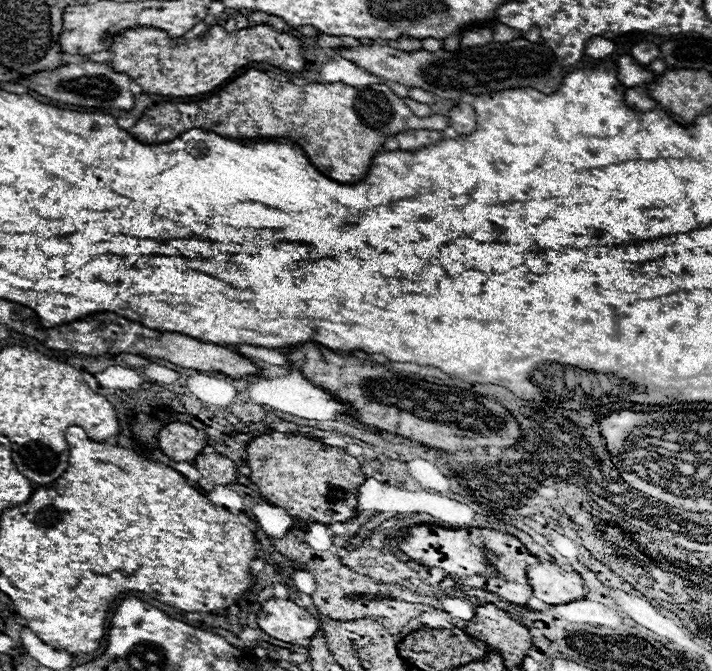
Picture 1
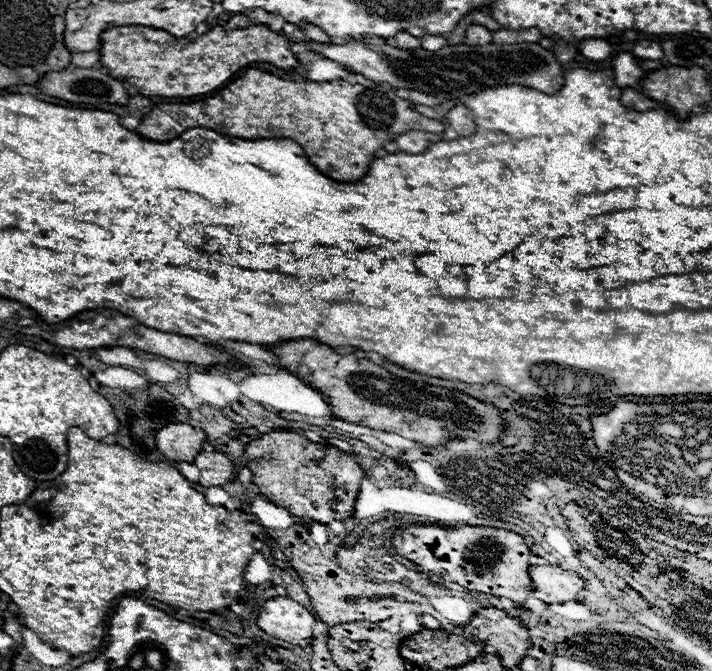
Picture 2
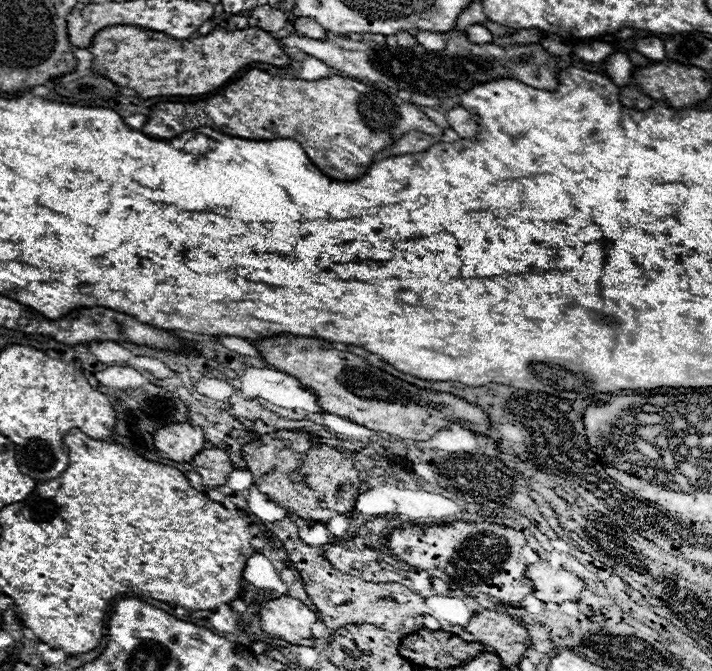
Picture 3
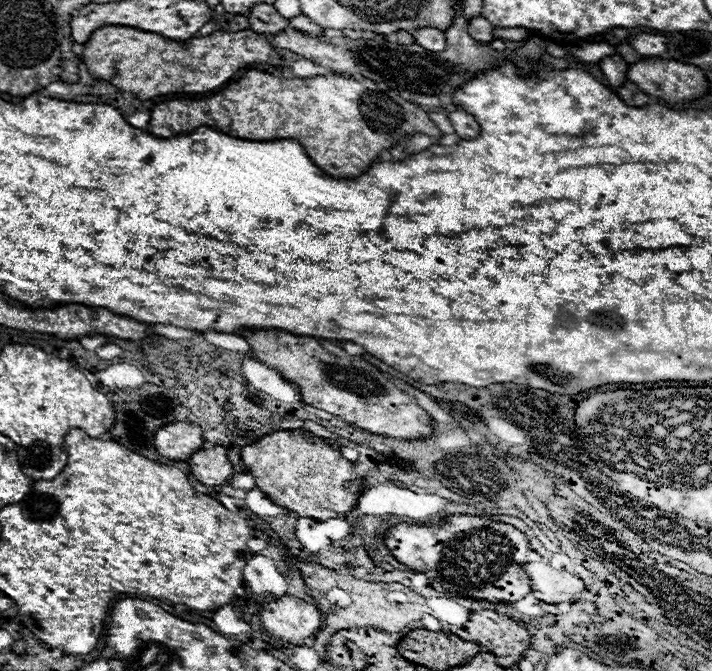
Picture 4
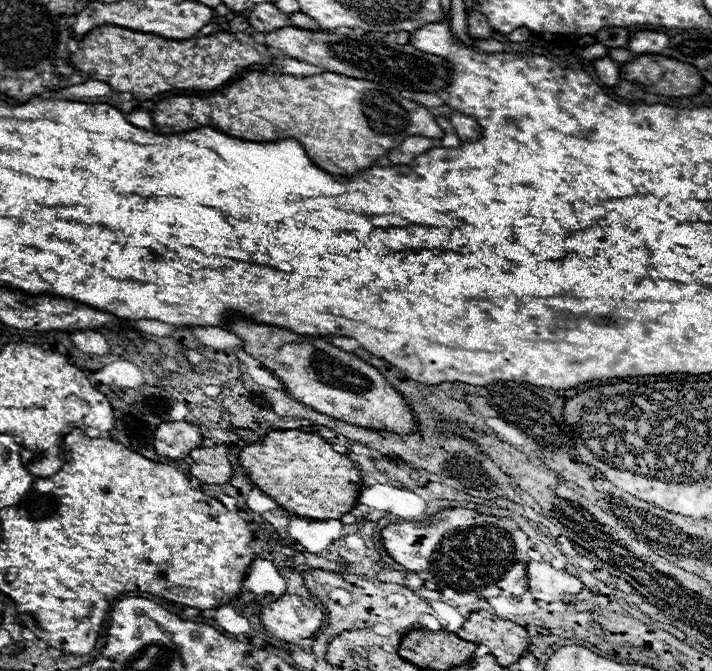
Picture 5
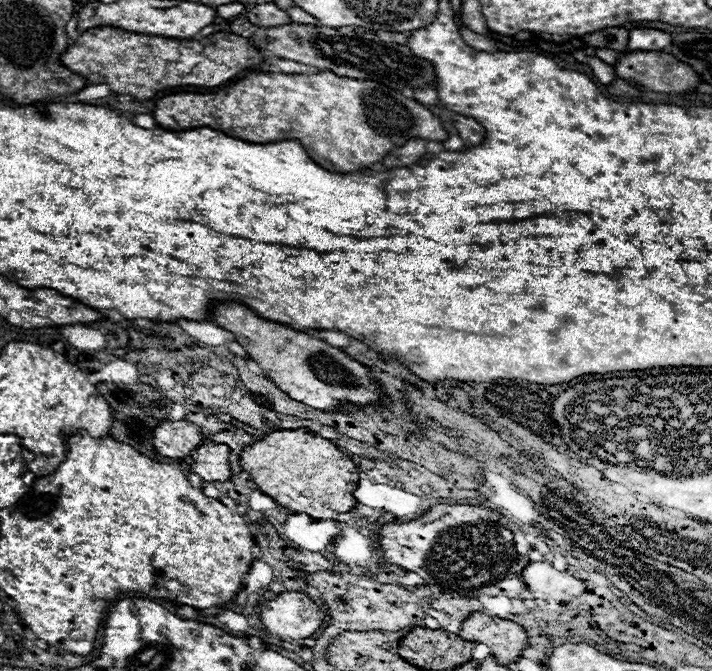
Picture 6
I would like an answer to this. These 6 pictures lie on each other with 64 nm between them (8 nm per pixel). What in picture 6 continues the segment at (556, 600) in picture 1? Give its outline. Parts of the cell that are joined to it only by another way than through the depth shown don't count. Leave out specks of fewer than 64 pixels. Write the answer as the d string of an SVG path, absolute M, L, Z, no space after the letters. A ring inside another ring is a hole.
M530 562L522 572L522 582L526 590L540 600L562 600L564 596L578 596L586 590L584 582L570 576L568 572L558 572L548 562Z

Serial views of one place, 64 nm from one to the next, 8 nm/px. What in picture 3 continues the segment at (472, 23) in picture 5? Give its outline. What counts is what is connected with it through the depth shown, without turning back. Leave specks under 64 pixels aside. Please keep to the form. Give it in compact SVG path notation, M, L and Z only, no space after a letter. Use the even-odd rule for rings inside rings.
M474 24L474 26L470 26L468 30L468 40L472 40L472 42L478 42L478 44L486 44L486 42L492 42L492 34L490 34L490 30L486 28L486 26L482 26L482 24Z

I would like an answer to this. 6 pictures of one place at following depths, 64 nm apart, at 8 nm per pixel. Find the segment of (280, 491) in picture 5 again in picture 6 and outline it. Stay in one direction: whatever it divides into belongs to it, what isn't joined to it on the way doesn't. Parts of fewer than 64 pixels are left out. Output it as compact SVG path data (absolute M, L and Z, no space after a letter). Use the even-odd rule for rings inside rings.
M304 428L268 434L240 454L240 466L264 494L294 514L308 514L314 520L336 520L338 514L356 506L352 492L358 484L358 468L332 440Z

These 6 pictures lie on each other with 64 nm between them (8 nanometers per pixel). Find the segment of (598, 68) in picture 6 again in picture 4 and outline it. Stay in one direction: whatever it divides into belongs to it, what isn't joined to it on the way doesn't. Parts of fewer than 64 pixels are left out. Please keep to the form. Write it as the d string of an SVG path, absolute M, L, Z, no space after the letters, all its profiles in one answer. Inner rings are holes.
M608 56L608 58L600 60L600 70L610 86L620 86L626 82L628 64L620 56Z

